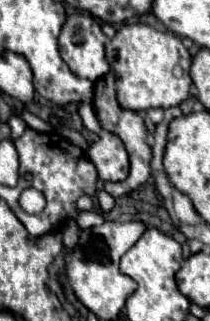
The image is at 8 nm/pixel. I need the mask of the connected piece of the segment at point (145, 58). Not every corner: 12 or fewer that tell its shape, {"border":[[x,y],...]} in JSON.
{"border":[[125,24],[105,44],[125,110],[189,98],[179,36]]}

